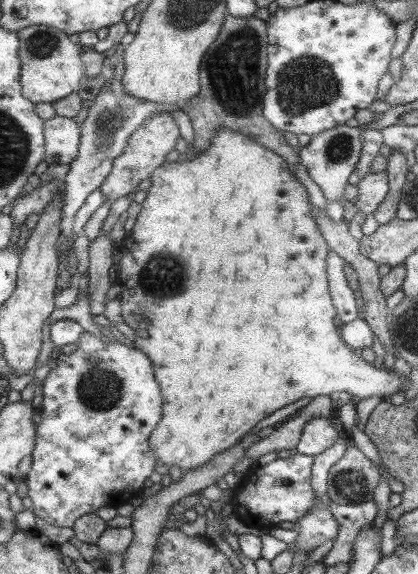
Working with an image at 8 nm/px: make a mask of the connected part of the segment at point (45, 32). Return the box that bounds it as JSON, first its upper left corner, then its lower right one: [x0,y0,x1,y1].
[18,25,86,104]

